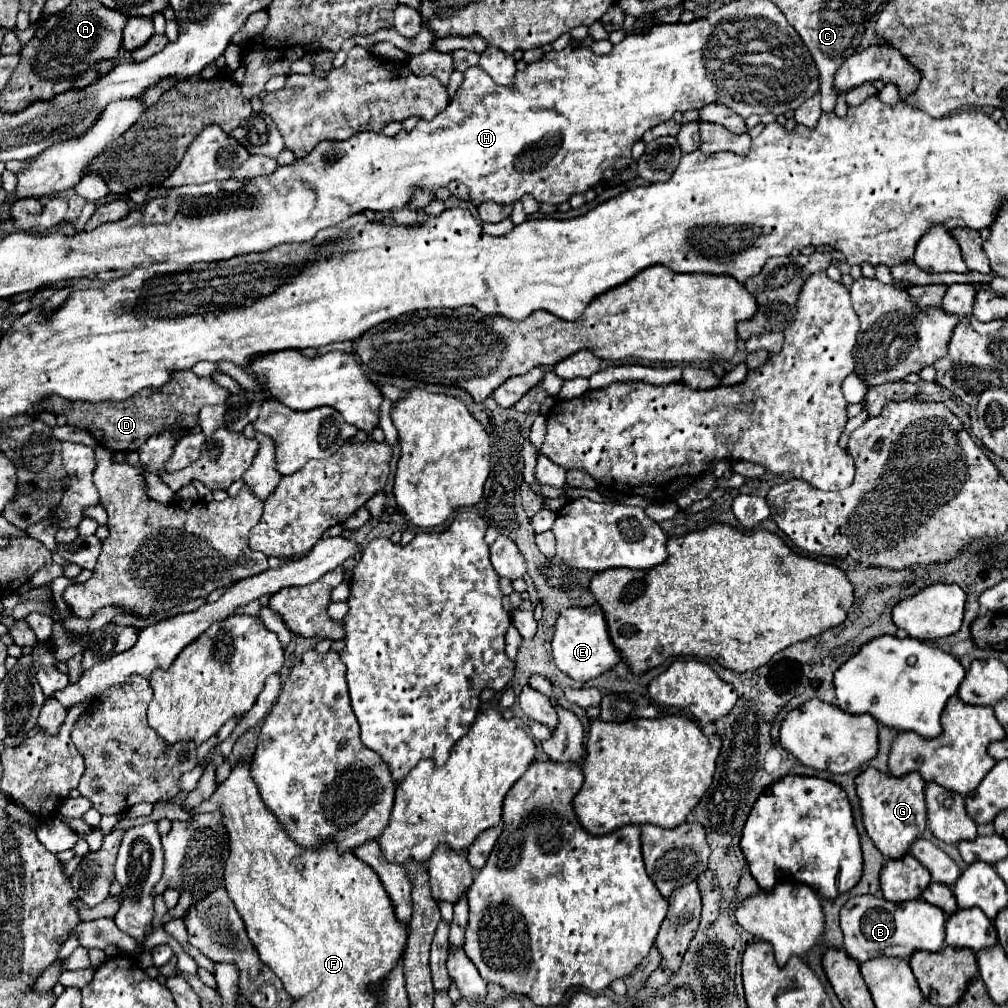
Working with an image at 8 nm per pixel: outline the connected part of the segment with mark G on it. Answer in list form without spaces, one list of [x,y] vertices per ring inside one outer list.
[[[868,767],[856,777],[856,791],[862,807],[862,821],[868,837],[878,851],[888,859],[898,859],[908,853],[914,839],[926,829],[926,805],[924,805],[924,781],[918,773],[906,773],[904,777],[886,775]]]

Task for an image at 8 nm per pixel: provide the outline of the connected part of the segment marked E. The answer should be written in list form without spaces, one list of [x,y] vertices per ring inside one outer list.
[[[598,603],[586,607],[568,607],[562,613],[558,613],[554,623],[552,651],[558,669],[576,681],[590,681],[610,671],[620,661],[620,655],[616,653],[616,647],[608,637],[604,613]]]

